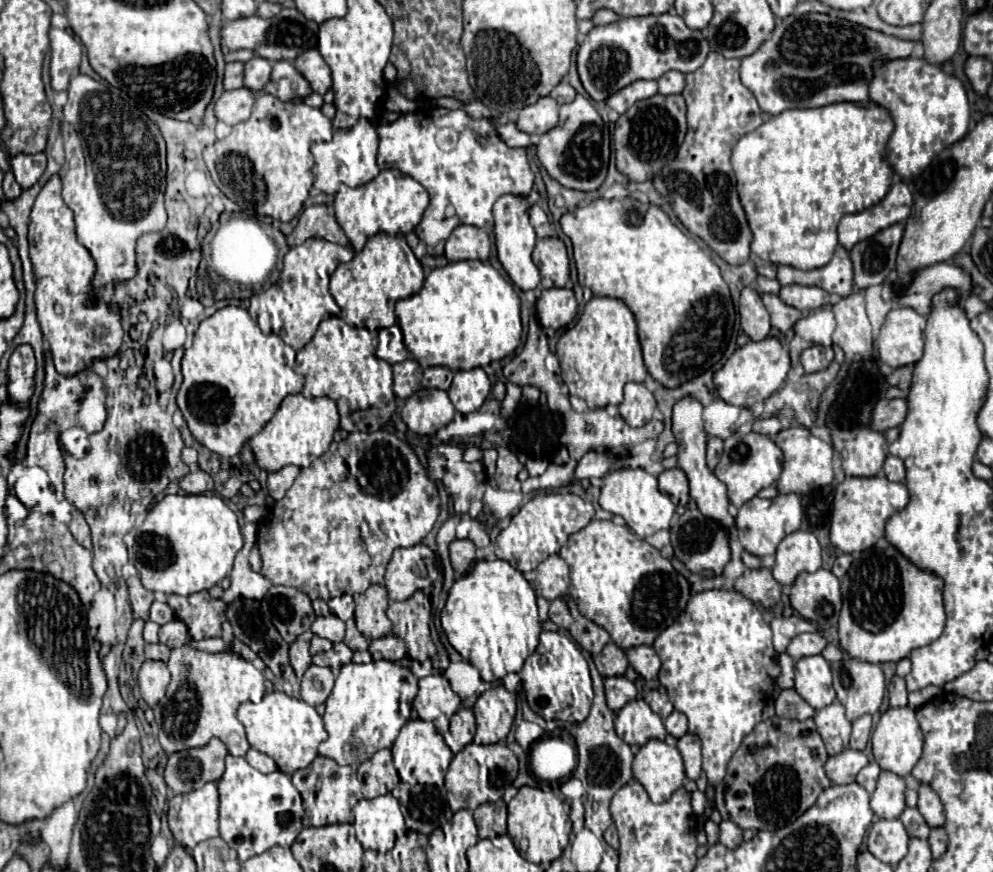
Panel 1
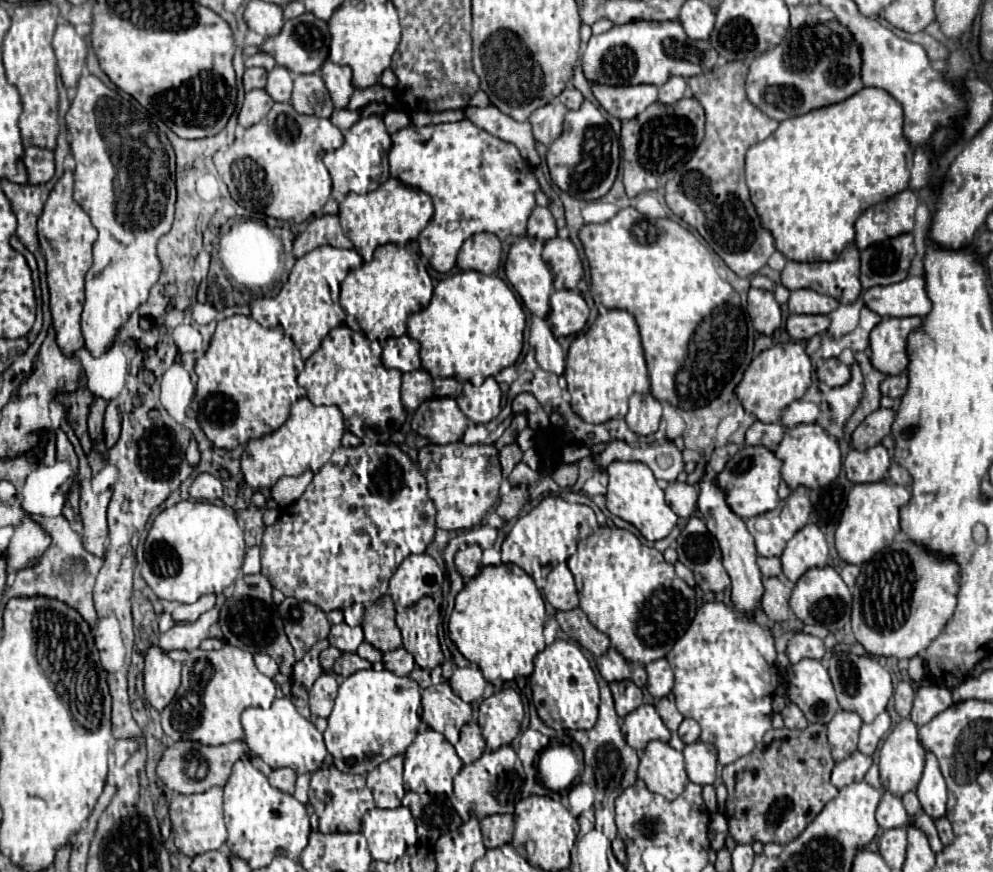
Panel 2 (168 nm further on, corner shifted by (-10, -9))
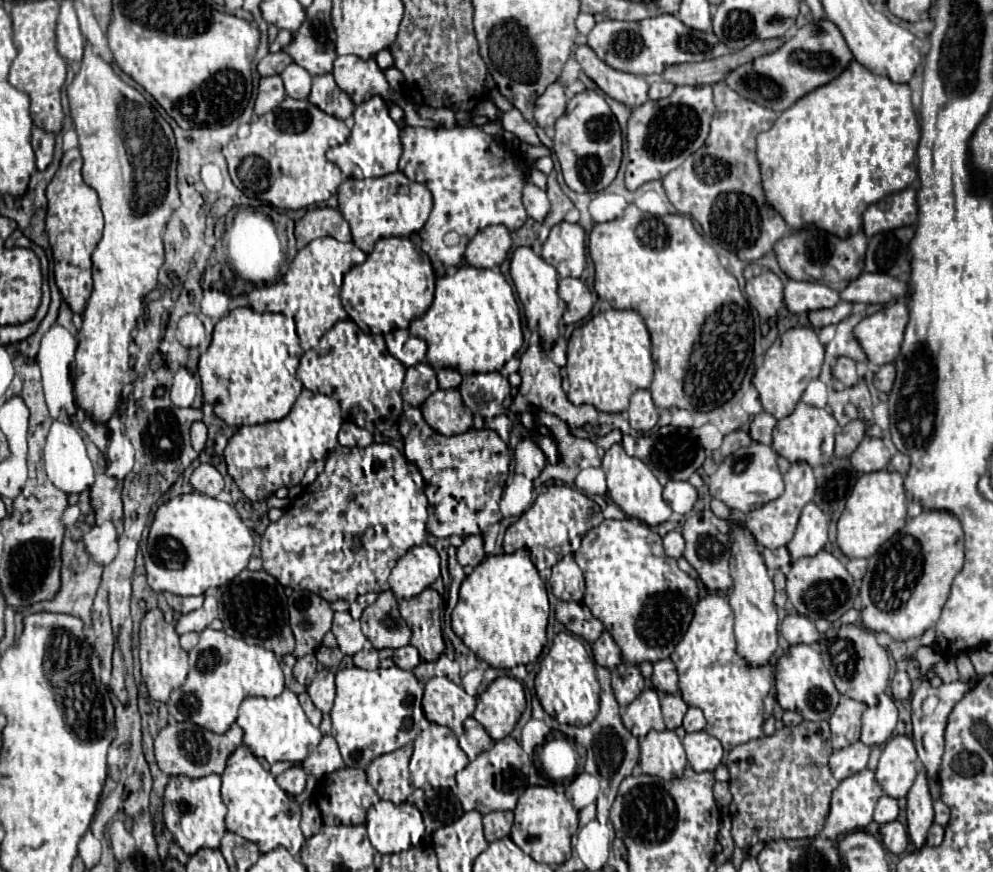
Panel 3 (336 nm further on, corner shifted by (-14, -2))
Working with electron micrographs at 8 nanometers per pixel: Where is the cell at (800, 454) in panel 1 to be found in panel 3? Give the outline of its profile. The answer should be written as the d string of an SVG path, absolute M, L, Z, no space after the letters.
M798 403L798 407L794 409L792 415L788 415L786 419L780 419L774 427L774 451L782 457L786 457L790 463L802 459L806 463L810 463L812 467L816 465L826 465L832 459L834 453L834 435L836 435L836 419L828 409L820 409L820 407L812 407L806 403Z

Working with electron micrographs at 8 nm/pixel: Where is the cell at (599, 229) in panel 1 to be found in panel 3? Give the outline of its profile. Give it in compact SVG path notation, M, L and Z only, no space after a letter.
M628 205L622 217L594 225L588 238L588 254L596 267L594 289L598 297L608 301L614 309L632 309L640 313L650 331L654 359L654 381L650 385L650 393L656 407L658 409L680 407L694 411L696 407L684 393L688 359L692 355L694 341L700 337L700 329L706 317L716 313L724 303L738 301L740 287L736 277L720 265L716 251L702 239L702 235L694 229L692 221L682 215L654 217L650 213L640 211L636 205Z

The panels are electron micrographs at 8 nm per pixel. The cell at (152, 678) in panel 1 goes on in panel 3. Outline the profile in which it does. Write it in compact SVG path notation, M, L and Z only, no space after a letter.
M158 607L146 611L140 621L140 663L142 663L142 677L154 701L166 703L170 693L186 681L188 653L180 647L180 635L176 633L174 625L166 623L164 613Z

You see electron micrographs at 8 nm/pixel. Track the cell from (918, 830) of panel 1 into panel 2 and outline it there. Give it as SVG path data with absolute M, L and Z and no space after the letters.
M918 814L918 816L912 820L912 824L926 834L926 838L928 838L928 842L930 842L930 846L932 846L934 852L940 852L940 850L942 850L942 842L940 842L940 838L938 838L934 820L932 820L928 814Z

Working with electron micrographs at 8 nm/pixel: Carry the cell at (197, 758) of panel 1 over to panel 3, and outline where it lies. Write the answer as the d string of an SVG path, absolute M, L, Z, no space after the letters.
M170 721L154 739L154 751L156 751L156 763L158 767L168 775L186 775L186 777L202 777L216 773L220 775L226 767L226 759L232 755L236 747L242 745L242 729L234 723L226 733L216 735L204 727L198 727L190 721Z

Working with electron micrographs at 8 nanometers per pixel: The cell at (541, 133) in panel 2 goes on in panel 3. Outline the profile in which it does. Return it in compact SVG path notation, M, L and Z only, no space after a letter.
M554 81L548 85L548 89L536 99L534 107L534 119L540 127L550 127L556 123L556 119L566 111L566 95L560 81Z

